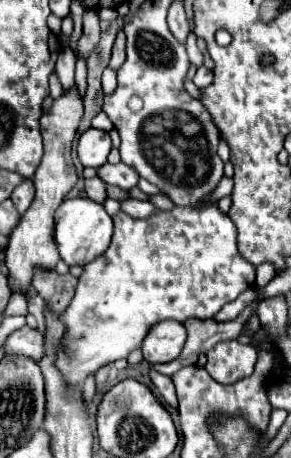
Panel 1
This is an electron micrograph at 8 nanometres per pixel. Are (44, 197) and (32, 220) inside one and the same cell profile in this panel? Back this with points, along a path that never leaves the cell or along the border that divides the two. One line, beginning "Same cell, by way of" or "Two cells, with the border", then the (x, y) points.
Same cell, by way of (43, 211)

